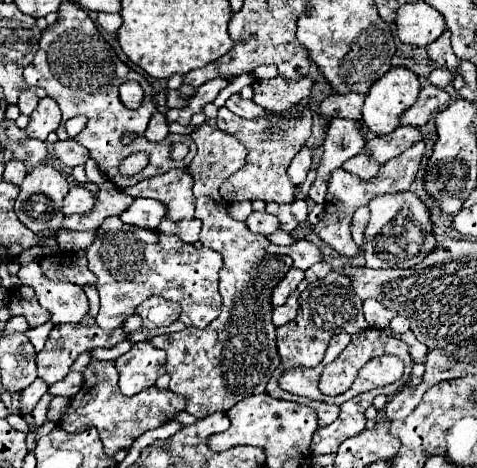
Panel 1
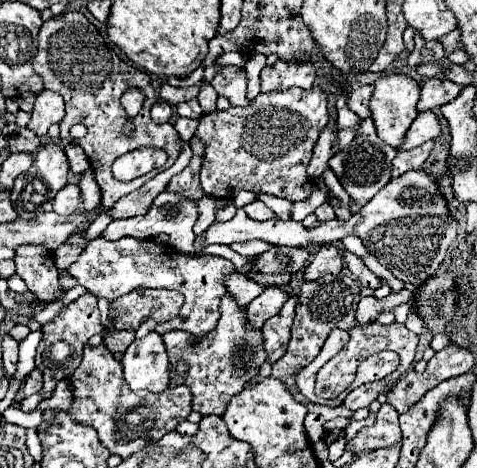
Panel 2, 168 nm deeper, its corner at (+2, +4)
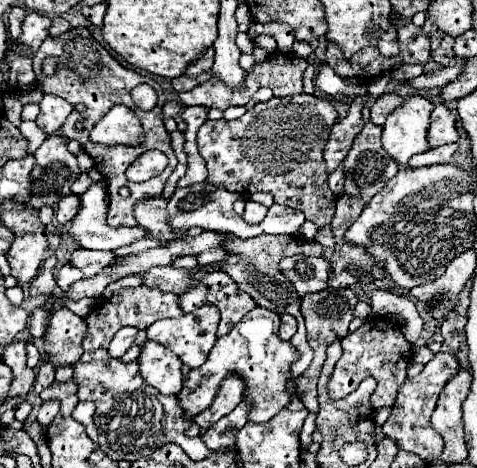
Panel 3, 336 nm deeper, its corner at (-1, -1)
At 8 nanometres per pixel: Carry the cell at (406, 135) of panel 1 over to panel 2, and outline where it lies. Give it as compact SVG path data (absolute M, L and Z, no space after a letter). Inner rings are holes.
M433 111L419 113L419 117L413 121L411 129L407 131L405 143L399 147L399 151L401 151L401 149L419 147L419 145L423 145L425 141L431 141L431 139L435 139L435 137L439 137L439 135L441 135L439 117L437 117Z

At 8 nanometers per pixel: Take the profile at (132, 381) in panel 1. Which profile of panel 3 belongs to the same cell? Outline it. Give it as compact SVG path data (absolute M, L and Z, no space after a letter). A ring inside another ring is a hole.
M146 340L138 356L138 370L146 384L160 394L178 394L182 390L182 362L160 342Z

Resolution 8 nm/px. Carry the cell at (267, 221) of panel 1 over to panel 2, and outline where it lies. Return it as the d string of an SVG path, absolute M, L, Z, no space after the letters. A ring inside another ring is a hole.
M255 199L255 201L249 203L249 205L245 205L243 209L245 209L245 213L247 213L251 219L255 219L255 221L267 221L267 219L273 219L273 217L275 217L275 213L273 213L265 203L261 203L259 199Z

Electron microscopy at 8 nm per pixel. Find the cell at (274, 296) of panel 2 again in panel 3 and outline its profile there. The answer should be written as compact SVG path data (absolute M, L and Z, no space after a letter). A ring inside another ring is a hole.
M256 306L254 310L244 314L242 320L226 336L220 336L218 344L214 344L214 348L210 350L206 364L202 364L202 368L190 370L182 392L178 394L184 416L192 418L198 412L206 410L218 392L218 384L230 372L238 372L246 380L244 396L254 404L248 414L248 420L266 422L274 414L278 414L280 408L286 406L290 400L290 394L286 392L286 380L292 376L290 364L298 358L298 352L292 348L292 344L282 342L278 338L278 326L280 316L276 312Z

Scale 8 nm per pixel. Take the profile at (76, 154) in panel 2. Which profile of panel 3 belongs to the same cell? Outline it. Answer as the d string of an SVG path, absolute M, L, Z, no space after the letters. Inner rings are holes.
M80 172L78 174L78 178L74 180L74 184L72 184L72 192L74 194L82 194L82 192L86 192L86 188L92 184L92 178L86 174L86 172Z

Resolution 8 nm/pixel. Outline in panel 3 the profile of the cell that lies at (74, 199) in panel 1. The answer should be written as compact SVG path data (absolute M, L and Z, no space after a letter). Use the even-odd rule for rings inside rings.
M68 194L64 196L60 202L58 202L58 208L56 208L56 220L60 224L66 224L70 222L80 210L80 196L76 194Z

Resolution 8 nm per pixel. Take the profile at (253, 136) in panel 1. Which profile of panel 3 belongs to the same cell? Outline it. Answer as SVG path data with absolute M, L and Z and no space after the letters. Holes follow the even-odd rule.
M298 94L256 104L234 122L224 118L208 120L198 130L198 148L208 164L210 184L244 198L254 192L270 192L274 202L302 210L306 220L312 220L318 228L330 224L336 196L326 184L328 174L322 150L336 118L338 112L330 100Z

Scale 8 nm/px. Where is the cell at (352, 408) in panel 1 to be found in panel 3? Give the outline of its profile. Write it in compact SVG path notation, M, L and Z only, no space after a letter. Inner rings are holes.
M370 318L356 332L342 338L342 350L344 350L344 354L336 362L334 372L328 380L328 396L332 400L346 398L350 392L354 392L358 388L362 378L374 376L378 380L378 388L370 398L372 410L378 410L384 406L392 408L398 388L406 380L406 368L412 362L412 354L414 354L414 346L404 338L400 326L386 318Z

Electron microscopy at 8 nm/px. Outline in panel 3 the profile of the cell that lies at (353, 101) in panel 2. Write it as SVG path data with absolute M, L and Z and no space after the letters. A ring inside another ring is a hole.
M382 94L382 96L378 96L378 98L374 100L372 108L370 108L370 112L372 112L372 122L378 124L378 126L382 126L382 124L386 122L388 112L394 110L400 102L402 102L402 98L396 96L396 94Z

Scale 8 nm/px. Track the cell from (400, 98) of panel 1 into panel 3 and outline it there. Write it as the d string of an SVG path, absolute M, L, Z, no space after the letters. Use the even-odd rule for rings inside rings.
M420 94L406 96L404 102L394 108L382 126L382 146L400 166L404 166L410 156L428 150L426 128L430 124L430 112L434 104Z

